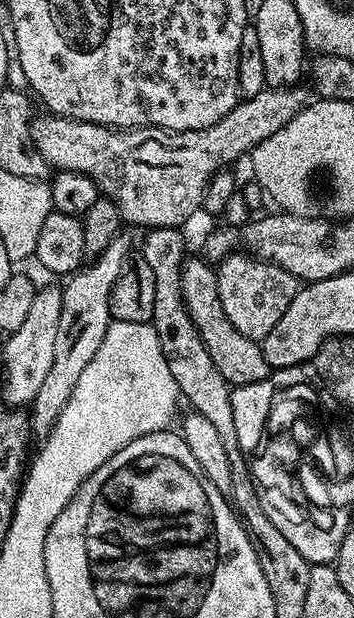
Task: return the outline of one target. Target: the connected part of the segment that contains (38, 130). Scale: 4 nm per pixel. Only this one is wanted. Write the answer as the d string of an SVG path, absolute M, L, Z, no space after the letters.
M301 84L266 86L263 92L259 92L259 96L238 101L237 106L231 108L227 116L223 116L223 120L198 130L165 130L161 126L114 128L41 112L29 123L31 140L50 167L91 176L98 191L116 204L126 223L134 222L137 226L145 226L144 228L181 228L196 210L198 212L202 209L205 190L217 171L228 167L228 162L233 162L244 154L246 157L254 146L267 140L267 136L275 136L279 128L283 128L298 112L310 105L311 94L309 98L303 87Z

